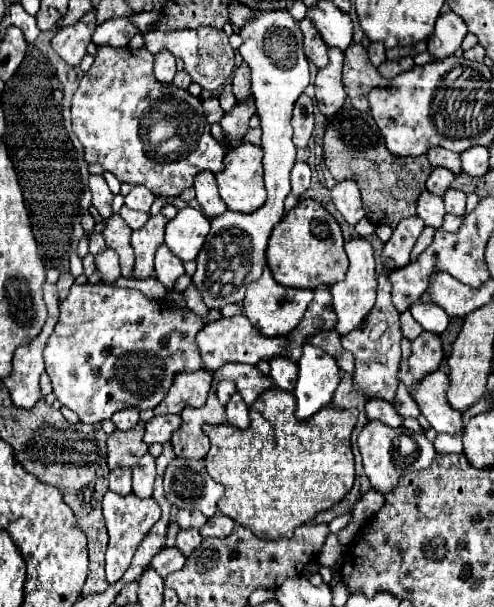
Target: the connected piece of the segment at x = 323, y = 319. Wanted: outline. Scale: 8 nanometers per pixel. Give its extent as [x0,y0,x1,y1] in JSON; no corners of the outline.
[288,286,336,362]

